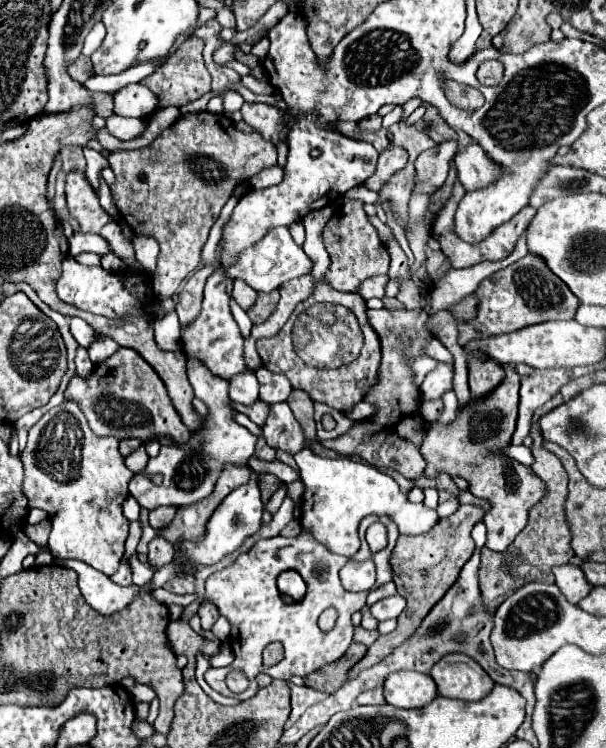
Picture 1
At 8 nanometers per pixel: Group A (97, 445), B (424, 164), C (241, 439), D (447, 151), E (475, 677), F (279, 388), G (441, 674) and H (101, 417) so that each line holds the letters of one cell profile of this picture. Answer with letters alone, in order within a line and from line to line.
A
B D
C
E G
F
H

